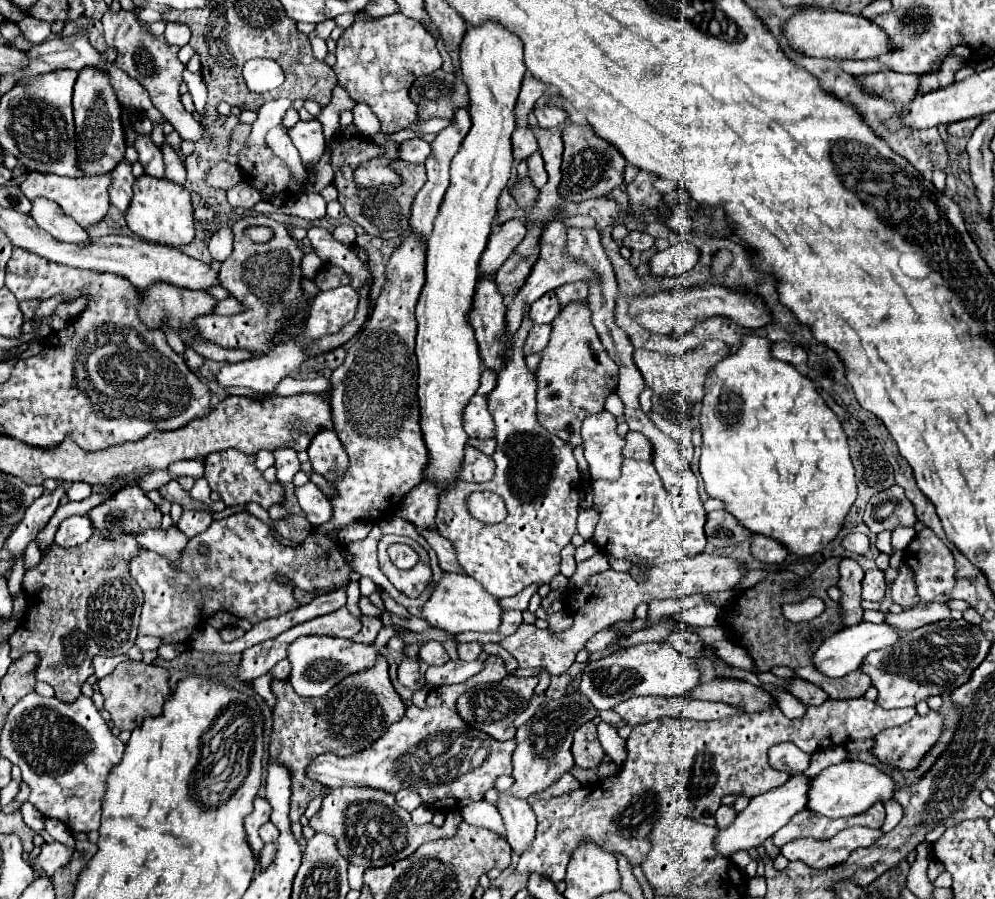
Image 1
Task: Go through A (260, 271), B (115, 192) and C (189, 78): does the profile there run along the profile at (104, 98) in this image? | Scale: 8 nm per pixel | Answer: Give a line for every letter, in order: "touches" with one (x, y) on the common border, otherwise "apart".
A: apart
B: touches (116, 165)
C: apart

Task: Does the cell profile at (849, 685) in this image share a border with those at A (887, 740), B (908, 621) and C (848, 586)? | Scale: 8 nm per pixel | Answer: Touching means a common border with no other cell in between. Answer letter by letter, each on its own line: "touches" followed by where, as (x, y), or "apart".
A: apart
B: apart
C: touches (840, 614)

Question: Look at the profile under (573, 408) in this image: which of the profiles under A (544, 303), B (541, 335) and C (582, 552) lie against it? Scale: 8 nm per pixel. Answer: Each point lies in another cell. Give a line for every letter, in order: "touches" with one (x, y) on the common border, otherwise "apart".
A: touches (556, 316)
B: touches (548, 338)
C: apart

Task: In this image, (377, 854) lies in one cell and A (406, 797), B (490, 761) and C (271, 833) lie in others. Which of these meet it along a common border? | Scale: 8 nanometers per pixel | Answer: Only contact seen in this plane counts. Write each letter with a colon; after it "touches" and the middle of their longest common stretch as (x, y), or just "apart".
A: touches (400, 805)
B: touches (363, 785)
C: apart

